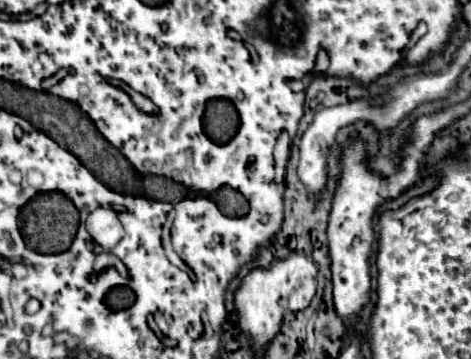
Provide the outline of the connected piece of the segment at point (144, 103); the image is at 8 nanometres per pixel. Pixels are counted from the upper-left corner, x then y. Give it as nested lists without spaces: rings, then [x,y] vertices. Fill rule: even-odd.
[[[109,79],[109,83],[123,89],[131,97],[131,100],[133,101],[134,105],[138,109],[141,109],[141,111],[145,113],[151,113],[154,115],[159,114],[159,110],[157,109],[157,107],[155,107],[155,105],[152,103],[152,101],[149,98],[133,90],[127,84],[121,81],[117,81],[115,79]]]

